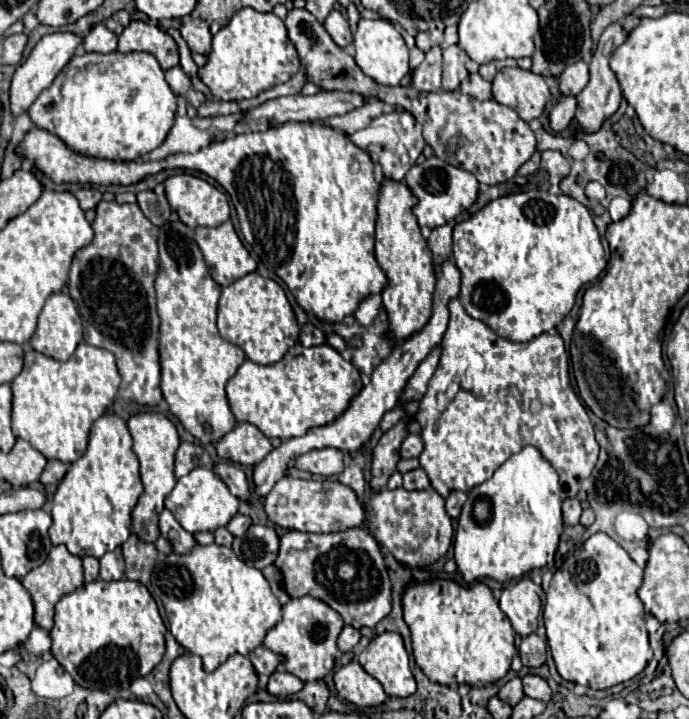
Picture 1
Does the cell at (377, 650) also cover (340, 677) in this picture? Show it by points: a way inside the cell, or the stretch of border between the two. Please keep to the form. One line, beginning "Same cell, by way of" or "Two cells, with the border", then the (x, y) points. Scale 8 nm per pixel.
Two cells, with the border (358, 659), (365, 672), (381, 683), (388, 697)

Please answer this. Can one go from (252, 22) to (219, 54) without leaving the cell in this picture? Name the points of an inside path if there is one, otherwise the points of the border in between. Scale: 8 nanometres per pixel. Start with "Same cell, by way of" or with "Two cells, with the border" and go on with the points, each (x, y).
Same cell, by way of (243, 40)

